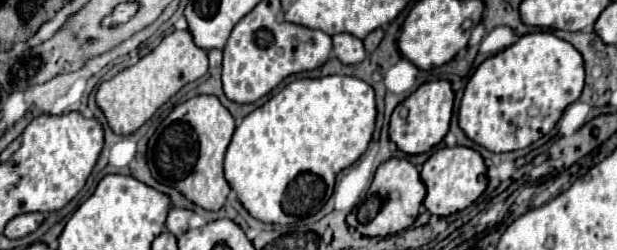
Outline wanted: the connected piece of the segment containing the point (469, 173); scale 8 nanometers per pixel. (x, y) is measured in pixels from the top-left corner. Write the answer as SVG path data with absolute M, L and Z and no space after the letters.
M445 147L435 151L421 169L421 181L427 189L425 195L425 209L431 215L447 217L451 213L457 213L465 207L469 207L487 187L487 167L481 159L481 155L469 147Z

